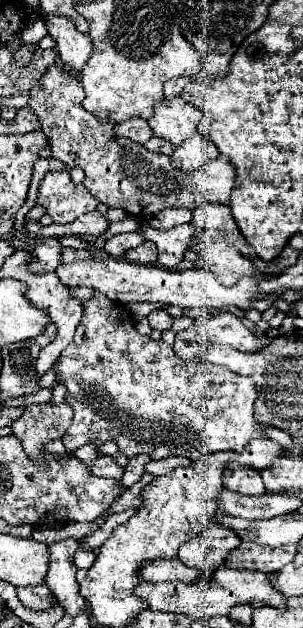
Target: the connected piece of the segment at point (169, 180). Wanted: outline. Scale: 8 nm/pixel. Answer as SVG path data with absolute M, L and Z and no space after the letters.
M51 66L47 74L31 88L29 92L29 106L35 110L39 116L41 128L45 136L51 142L51 152L57 160L61 160L69 168L81 168L85 170L85 180L83 186L89 188L91 196L95 196L99 202L115 208L123 208L127 214L135 218L143 216L153 216L165 208L187 208L191 212L197 210L197 206L203 204L203 198L207 202L217 202L217 204L229 204L231 198L231 188L235 184L235 168L229 160L225 158L215 158L205 164L205 168L197 172L177 172L173 168L169 156L161 156L157 152L149 152L141 144L133 144L131 140L119 138L113 132L113 122L105 120L105 114L91 114L83 110L81 100L85 97L85 92L77 76L69 74L63 66Z

